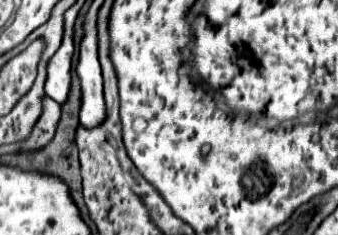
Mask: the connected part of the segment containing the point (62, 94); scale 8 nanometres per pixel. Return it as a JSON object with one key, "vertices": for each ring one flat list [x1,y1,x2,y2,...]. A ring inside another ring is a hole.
{"vertices":[[63,33,59,49,47,63,47,81,45,81,45,93,57,103,63,103,69,93,71,57,73,57,73,39,71,33]]}

